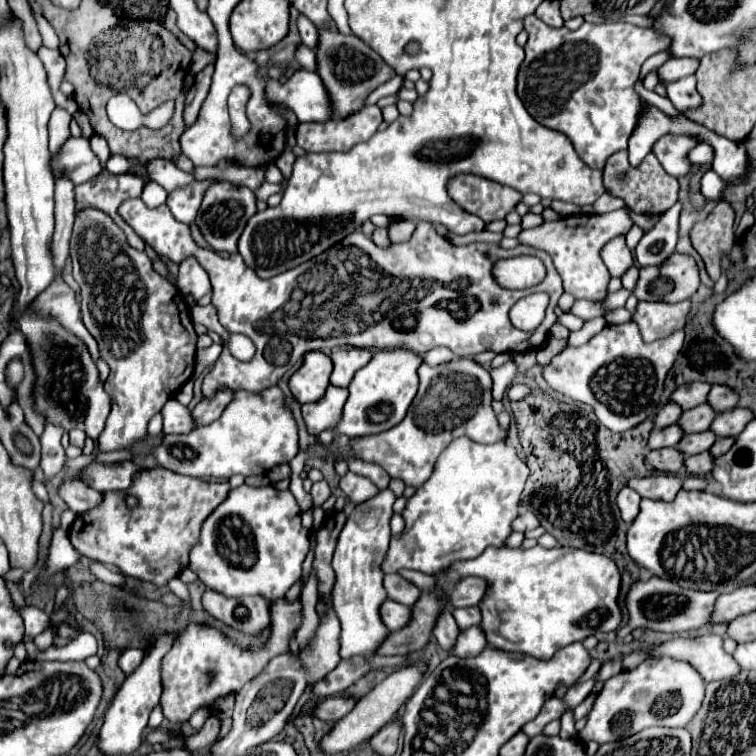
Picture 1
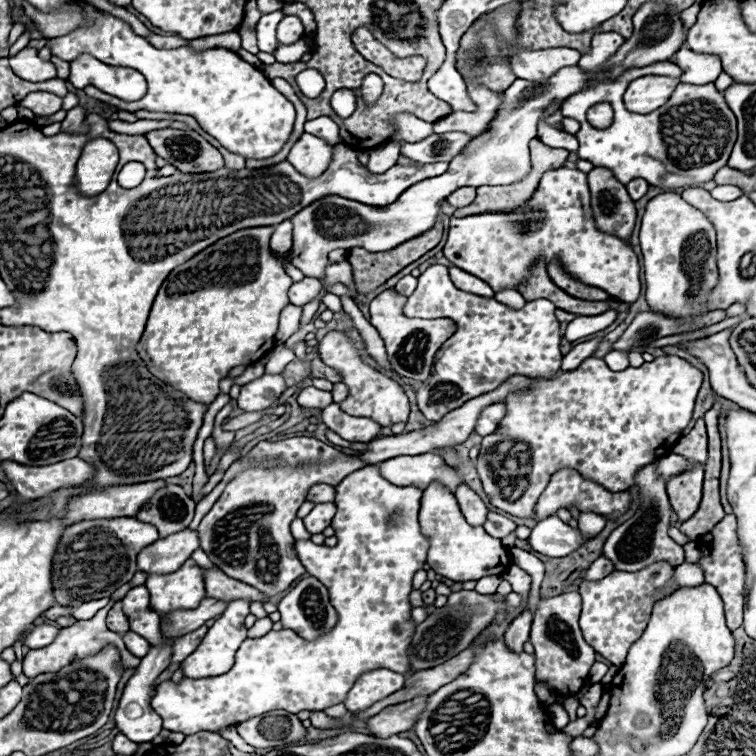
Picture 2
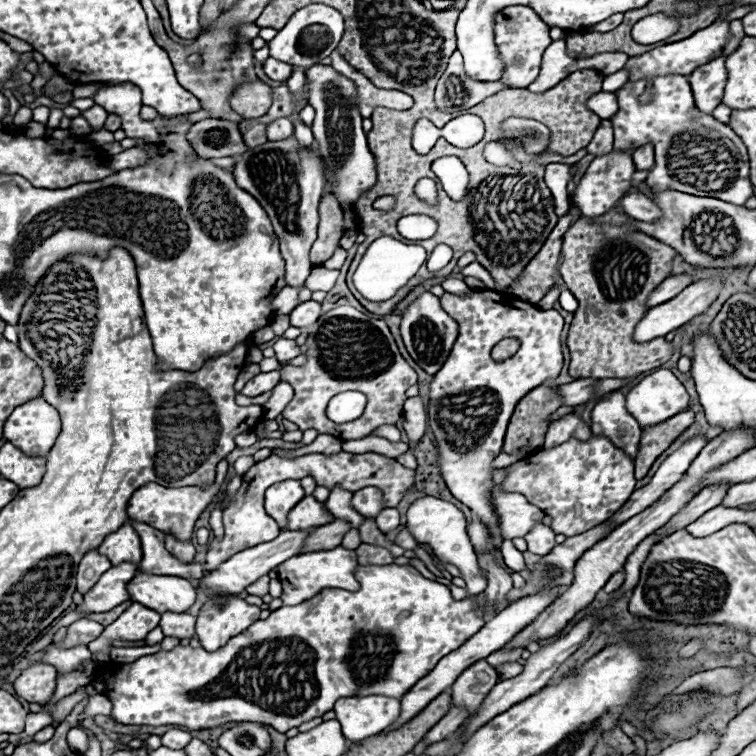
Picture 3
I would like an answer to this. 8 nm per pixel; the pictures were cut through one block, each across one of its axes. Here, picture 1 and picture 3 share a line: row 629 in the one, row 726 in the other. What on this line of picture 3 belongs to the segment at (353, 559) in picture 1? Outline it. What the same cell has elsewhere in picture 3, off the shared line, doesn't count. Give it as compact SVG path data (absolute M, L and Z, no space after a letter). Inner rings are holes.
M366 696L366 698L340 698L334 706L336 720L342 724L342 734L350 742L360 742L380 734L398 716L400 700Z

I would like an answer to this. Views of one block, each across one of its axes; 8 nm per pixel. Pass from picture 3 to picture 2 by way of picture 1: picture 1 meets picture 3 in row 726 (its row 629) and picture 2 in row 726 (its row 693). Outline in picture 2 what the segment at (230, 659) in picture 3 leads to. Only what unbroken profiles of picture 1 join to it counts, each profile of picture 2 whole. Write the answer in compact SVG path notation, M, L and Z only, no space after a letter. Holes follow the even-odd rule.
M372 464L356 470L336 486L335 504L338 512L332 519L338 543L334 548L312 544L310 540L296 540L294 548L306 572L318 578L330 594L330 602L336 608L338 622L316 640L304 640L294 630L270 630L260 638L246 638L236 652L234 666L220 676L212 678L182 678L180 682L160 682L152 696L152 708L162 716L164 728L170 732L196 734L202 730L218 732L230 726L238 726L254 716L264 716L272 710L286 710L298 714L302 710L326 710L346 700L346 692L358 678L358 674L374 668L386 668L398 674L408 674L410 660L408 648L412 644L416 624L412 620L412 604L408 600L412 592L412 576L426 564L430 538L422 534L418 524L422 492L414 486L394 486L380 474L380 466Z

